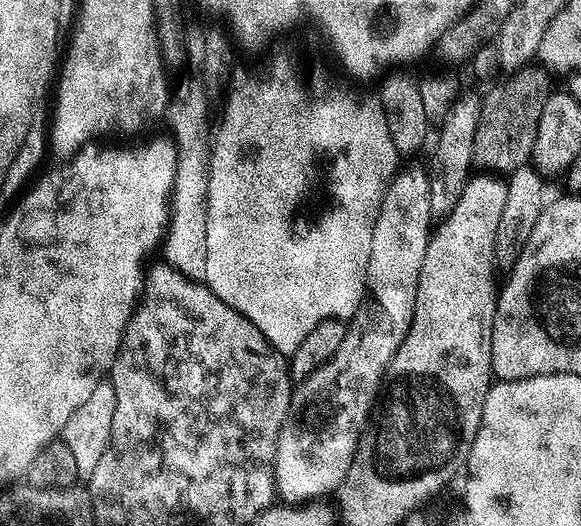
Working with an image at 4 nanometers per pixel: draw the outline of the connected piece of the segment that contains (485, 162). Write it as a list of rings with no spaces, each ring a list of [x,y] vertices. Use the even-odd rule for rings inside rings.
[[[536,63],[509,72],[506,77],[501,85],[493,84],[493,89],[483,94],[480,118],[474,131],[472,163],[477,170],[488,175],[509,175],[531,162],[538,119],[542,119],[542,107],[546,107],[548,94],[554,89],[553,78]]]

